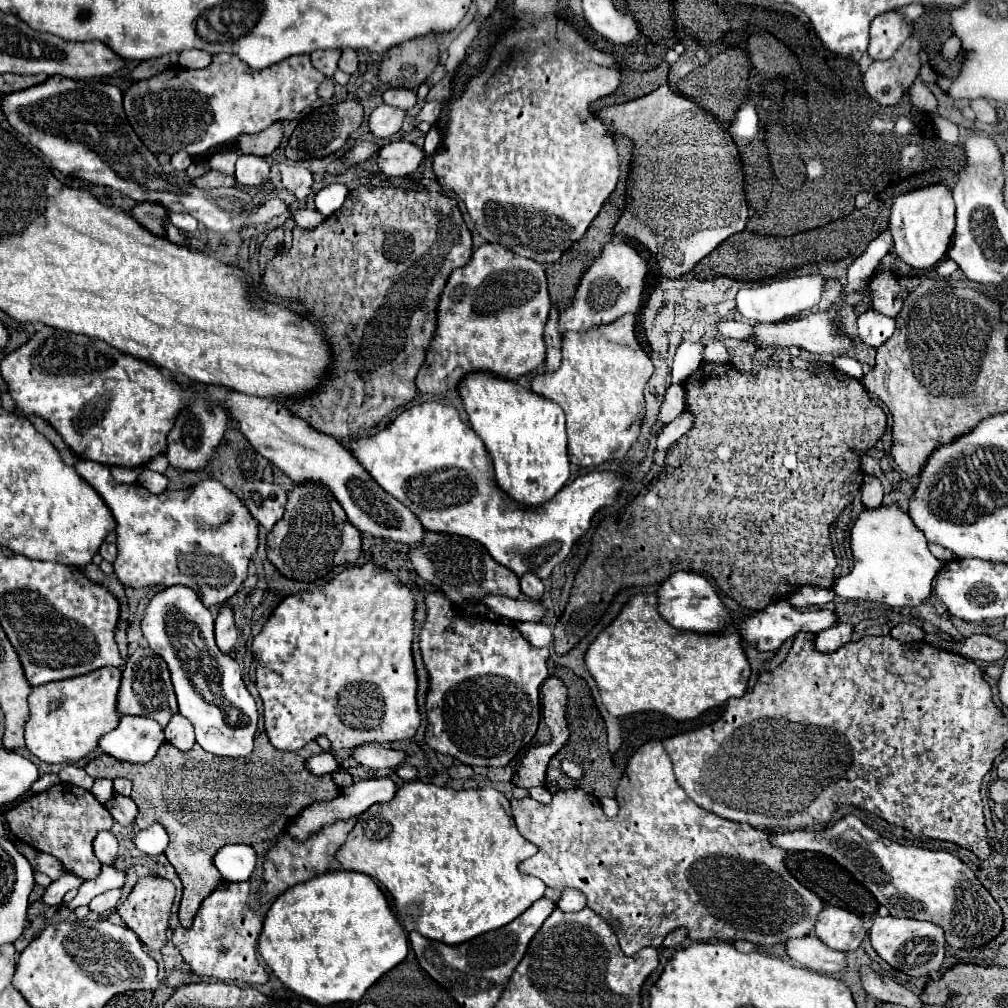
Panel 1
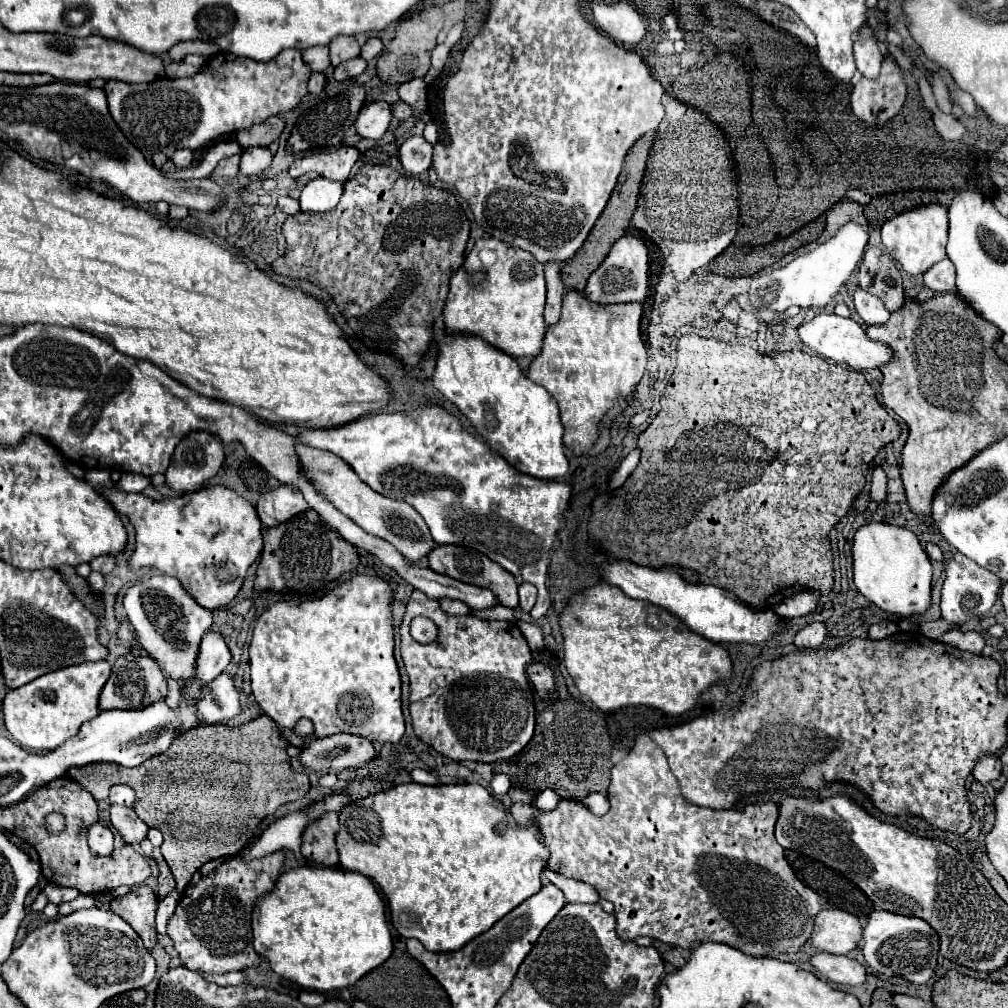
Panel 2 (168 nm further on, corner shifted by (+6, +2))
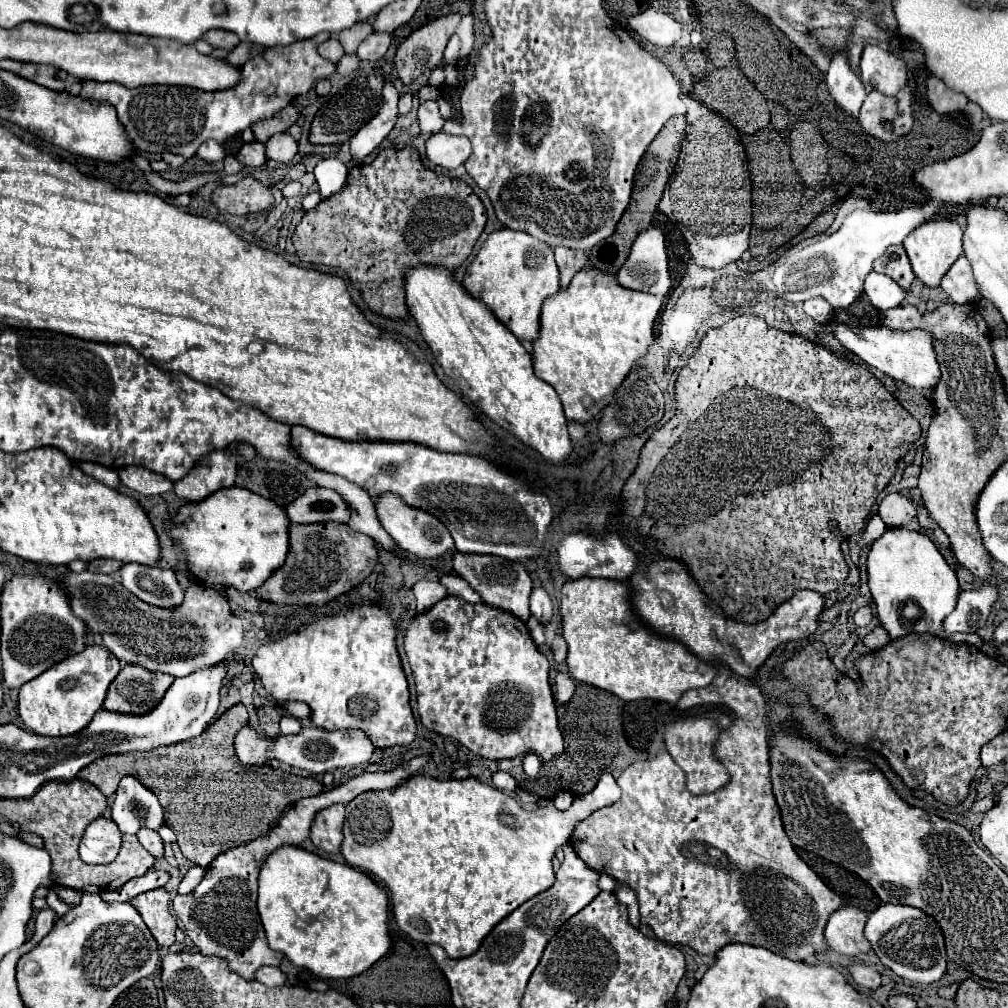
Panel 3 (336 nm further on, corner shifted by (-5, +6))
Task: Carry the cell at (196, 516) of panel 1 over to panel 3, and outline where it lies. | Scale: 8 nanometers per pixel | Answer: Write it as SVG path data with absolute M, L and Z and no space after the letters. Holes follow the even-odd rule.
M243 487L219 489L197 503L185 503L179 507L171 521L165 521L165 529L173 543L181 549L183 561L187 563L187 571L199 585L207 585L209 589L229 589L235 587L239 593L249 593L265 583L265 579L283 565L287 549L289 549L289 519L285 517L283 507L275 501L265 499Z

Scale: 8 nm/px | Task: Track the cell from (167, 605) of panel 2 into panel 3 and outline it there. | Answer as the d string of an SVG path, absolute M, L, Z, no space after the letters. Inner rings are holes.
M127 563L121 567L121 583L127 591L153 607L171 609L179 607L185 599L185 589L171 569Z

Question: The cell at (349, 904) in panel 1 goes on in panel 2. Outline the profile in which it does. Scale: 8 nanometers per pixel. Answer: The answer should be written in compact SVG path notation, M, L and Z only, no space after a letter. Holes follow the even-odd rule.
M296 867L282 873L274 889L262 895L252 913L254 949L266 955L272 971L288 981L298 983L312 991L332 991L354 985L362 975L382 965L392 953L392 935L386 923L384 901L380 899L374 883L362 873L330 867Z

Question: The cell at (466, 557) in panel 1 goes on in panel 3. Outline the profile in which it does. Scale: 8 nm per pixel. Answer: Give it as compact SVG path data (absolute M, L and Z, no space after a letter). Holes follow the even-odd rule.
M453 553L453 569L483 597L487 605L509 611L519 619L529 619L529 595L533 583L529 581L529 573L521 563L497 557L497 555L477 555L477 553Z

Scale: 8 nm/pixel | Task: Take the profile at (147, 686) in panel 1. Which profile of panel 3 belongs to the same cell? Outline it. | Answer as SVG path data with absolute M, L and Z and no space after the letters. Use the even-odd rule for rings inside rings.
M123 663L117 681L109 687L103 709L119 711L119 713L147 713L161 701L173 677L165 673L147 671L141 665Z

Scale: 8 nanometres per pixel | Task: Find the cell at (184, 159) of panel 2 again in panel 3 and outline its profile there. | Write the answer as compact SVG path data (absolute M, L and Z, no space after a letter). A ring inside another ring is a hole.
M205 141L205 145L201 145L195 155L199 159L203 159L203 161L213 163L213 161L221 161L225 157L225 151L223 151L221 143L217 143L217 141Z

